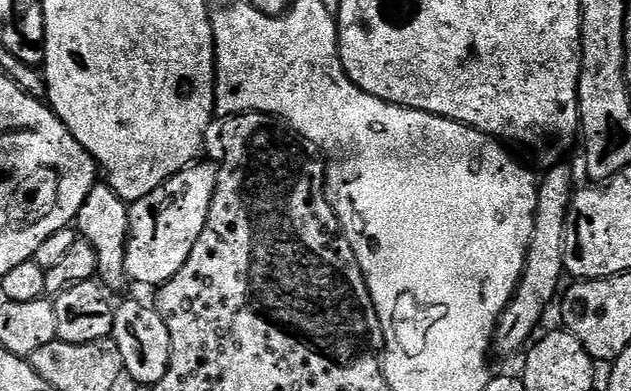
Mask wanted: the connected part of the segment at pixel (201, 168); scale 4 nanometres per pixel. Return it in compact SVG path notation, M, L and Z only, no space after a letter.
M205 160L172 176L148 196L130 206L130 241L126 247L129 277L146 286L161 288L184 268L188 256L208 224L220 170Z

